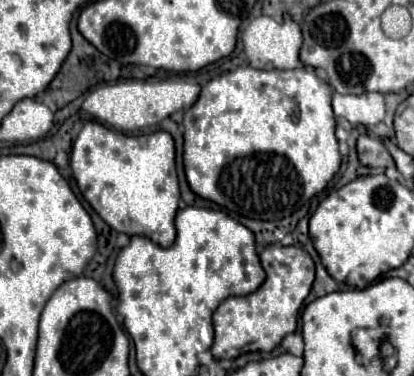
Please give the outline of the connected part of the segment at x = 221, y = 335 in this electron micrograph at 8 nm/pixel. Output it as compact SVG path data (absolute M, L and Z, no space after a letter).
M271 244L259 258L267 274L261 288L245 298L227 298L213 314L215 342L211 354L215 360L233 360L243 352L271 352L297 328L297 312L315 280L315 264L311 256L297 246Z

